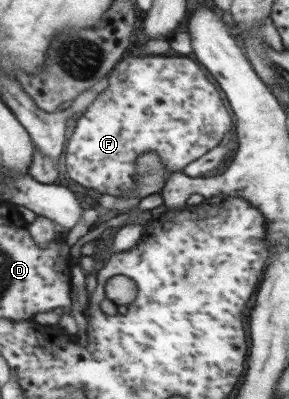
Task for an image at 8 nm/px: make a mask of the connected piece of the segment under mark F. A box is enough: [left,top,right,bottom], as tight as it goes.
[65,56,233,196]

